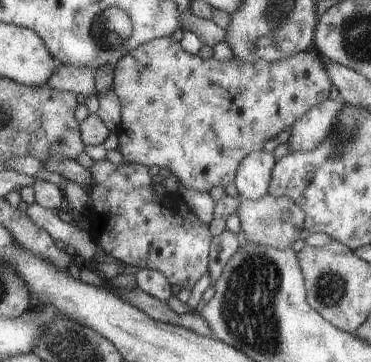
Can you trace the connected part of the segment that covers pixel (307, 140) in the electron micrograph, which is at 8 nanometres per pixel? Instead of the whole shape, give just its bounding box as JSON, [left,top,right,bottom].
[288,99,344,151]

